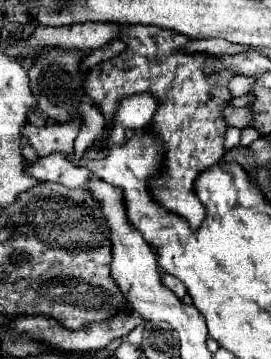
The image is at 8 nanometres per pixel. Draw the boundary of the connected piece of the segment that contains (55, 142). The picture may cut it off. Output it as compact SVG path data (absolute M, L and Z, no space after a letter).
M74 117L70 123L52 123L52 125L34 125L24 129L24 137L34 147L34 151L44 157L48 153L62 153L72 155L74 153L74 139L80 131L80 119Z

